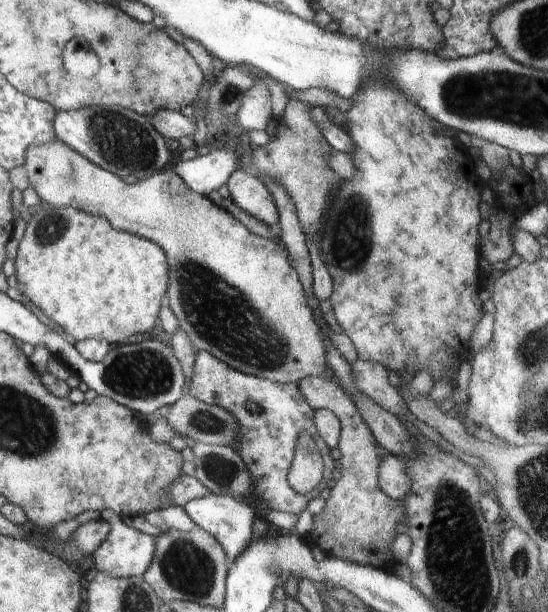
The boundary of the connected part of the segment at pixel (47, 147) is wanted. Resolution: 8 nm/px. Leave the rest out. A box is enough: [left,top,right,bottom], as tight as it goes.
[24,140,335,383]

